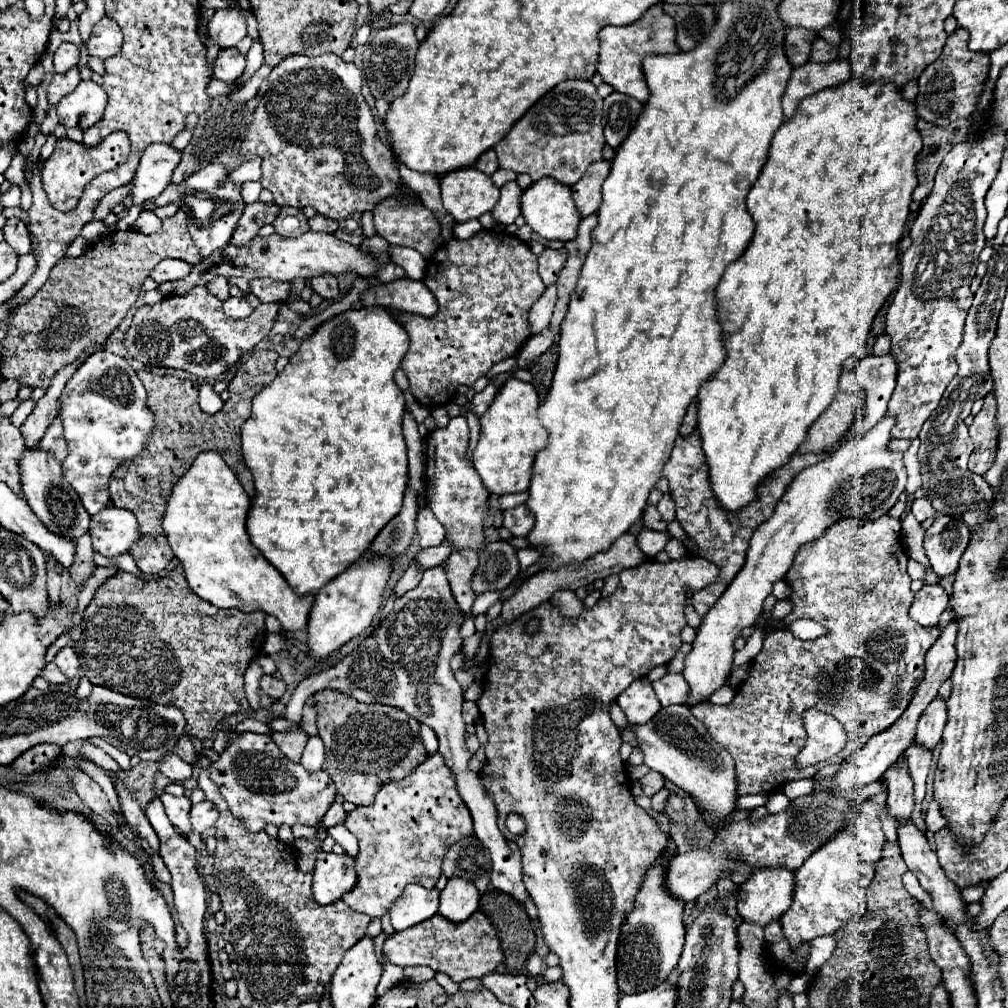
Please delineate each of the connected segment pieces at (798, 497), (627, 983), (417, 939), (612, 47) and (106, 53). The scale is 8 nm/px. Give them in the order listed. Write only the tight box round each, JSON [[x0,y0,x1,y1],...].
[[682,415,906,705],[616,857,684,995],[382,911,504,983],[598,3,680,103],[86,17,122,61]]

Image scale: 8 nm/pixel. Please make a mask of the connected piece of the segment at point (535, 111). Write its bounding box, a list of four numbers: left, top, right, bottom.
[494,79,602,185]

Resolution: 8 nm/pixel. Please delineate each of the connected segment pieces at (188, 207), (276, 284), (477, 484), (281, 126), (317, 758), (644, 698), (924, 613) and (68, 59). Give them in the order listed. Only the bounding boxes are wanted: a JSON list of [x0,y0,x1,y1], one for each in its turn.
[[146,163,244,259],[250,277,290,303],[426,415,488,549],[240,55,410,221],[302,737,324,773],[618,679,660,723],[910,585,948,627],[54,43,80,73]]

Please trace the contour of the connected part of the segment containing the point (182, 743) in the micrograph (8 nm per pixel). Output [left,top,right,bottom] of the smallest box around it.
[176,735,196,763]

